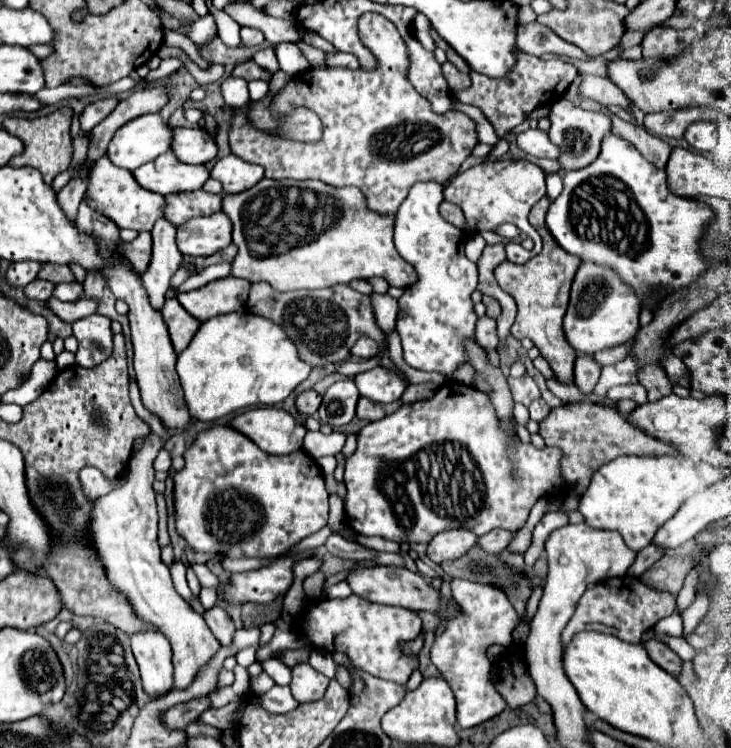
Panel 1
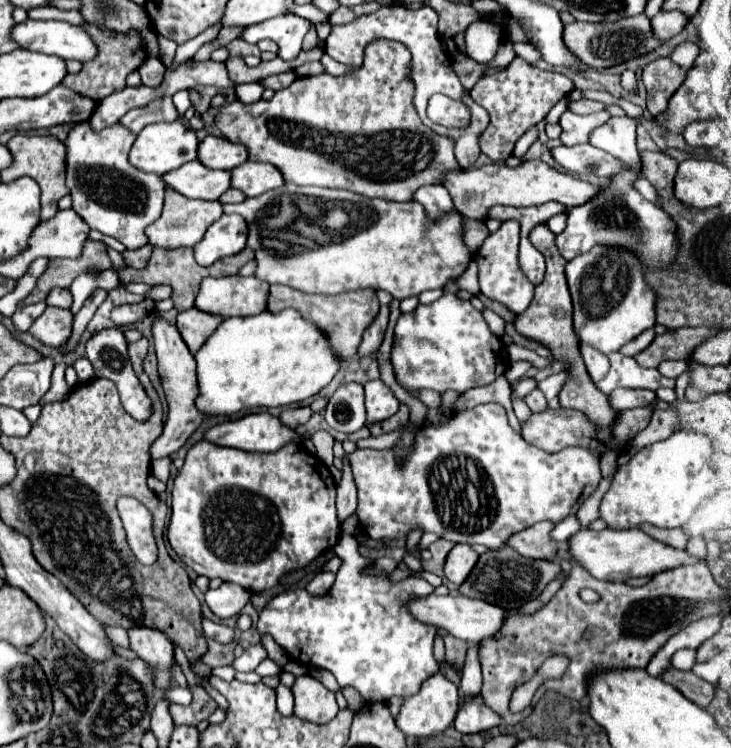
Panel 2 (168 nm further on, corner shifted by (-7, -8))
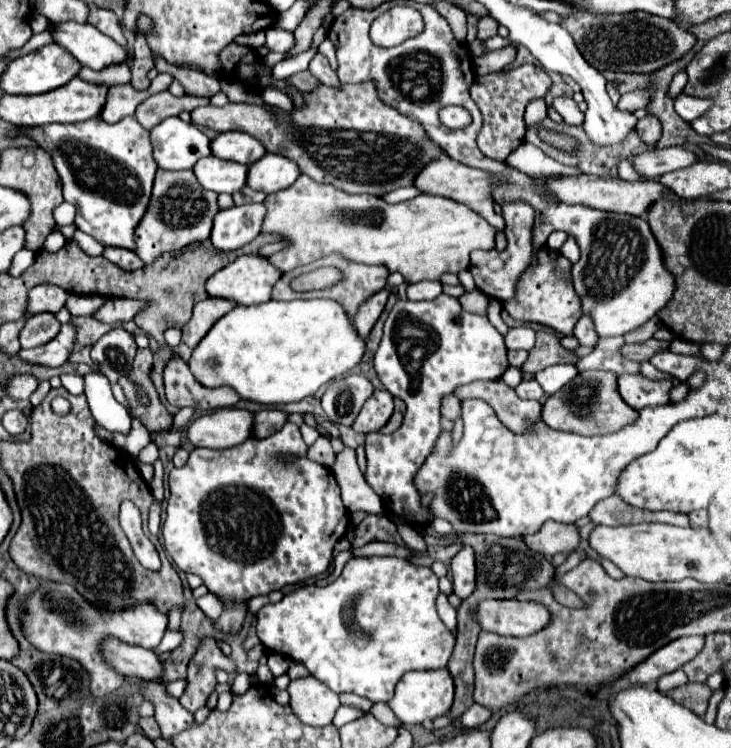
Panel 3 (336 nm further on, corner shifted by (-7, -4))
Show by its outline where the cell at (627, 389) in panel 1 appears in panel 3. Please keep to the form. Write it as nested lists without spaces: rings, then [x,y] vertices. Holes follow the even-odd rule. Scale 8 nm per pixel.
[[[640,373],[636,375],[620,375],[618,377],[618,391],[622,399],[636,411],[654,405],[668,405],[670,403],[670,389],[672,381],[668,379],[648,379]]]

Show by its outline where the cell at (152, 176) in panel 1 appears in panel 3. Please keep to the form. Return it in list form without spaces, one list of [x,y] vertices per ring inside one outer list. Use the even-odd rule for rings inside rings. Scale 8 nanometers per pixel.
[[[210,155],[196,163],[194,173],[204,189],[216,193],[236,193],[246,185],[248,165],[216,159],[214,155]]]

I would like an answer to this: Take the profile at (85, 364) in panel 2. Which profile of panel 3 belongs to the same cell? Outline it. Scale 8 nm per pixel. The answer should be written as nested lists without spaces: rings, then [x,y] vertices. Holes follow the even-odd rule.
[[[92,371],[92,373],[84,375],[84,383],[86,383],[84,395],[88,397],[88,405],[90,405],[90,411],[96,419],[96,423],[112,433],[128,435],[130,415],[114,399],[108,379],[104,375],[100,375],[98,371]]]

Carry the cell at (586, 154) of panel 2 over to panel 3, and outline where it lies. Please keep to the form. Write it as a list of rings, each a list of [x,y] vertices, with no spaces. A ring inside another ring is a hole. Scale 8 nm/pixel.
[[[666,147],[644,151],[636,159],[632,159],[632,165],[642,177],[656,179],[668,171],[684,169],[696,161],[700,161],[700,157],[694,151],[688,151],[684,147]]]

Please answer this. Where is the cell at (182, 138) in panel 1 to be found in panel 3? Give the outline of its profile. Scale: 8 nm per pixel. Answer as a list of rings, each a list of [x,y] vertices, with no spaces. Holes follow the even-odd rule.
[[[234,131],[234,133],[220,133],[212,141],[212,153],[216,157],[220,157],[220,159],[228,159],[228,161],[252,165],[260,157],[264,157],[266,149],[252,135]]]

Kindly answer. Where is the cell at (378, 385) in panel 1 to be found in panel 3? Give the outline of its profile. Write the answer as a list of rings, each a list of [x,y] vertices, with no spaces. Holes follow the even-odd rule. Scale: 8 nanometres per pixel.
[[[374,391],[374,395],[368,399],[368,403],[364,403],[360,415],[356,417],[352,429],[358,431],[358,433],[376,433],[380,431],[390,415],[392,415],[392,409],[394,409],[394,403],[392,403],[392,395],[388,391]]]

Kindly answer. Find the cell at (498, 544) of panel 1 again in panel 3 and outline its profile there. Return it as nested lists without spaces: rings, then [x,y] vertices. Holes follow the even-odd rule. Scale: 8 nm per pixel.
[[[546,521],[538,533],[526,535],[524,543],[542,555],[572,553],[580,545],[580,531],[576,525]]]

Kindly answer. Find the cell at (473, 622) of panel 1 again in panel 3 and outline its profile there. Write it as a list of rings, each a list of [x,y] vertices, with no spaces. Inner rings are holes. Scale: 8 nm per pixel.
[[[474,703],[470,709],[464,711],[464,715],[462,715],[462,723],[464,723],[466,729],[474,729],[474,727],[482,725],[484,721],[488,721],[490,715],[492,715],[492,711],[488,711],[486,707],[480,707],[478,703]]]

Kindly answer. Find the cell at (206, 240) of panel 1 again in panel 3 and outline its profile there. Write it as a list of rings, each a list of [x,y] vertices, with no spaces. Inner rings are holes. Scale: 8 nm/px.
[[[250,203],[220,211],[212,227],[212,245],[220,251],[234,251],[258,237],[266,215],[264,203]]]

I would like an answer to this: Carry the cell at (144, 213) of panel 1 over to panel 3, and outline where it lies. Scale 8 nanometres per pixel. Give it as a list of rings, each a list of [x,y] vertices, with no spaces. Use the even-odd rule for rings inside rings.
[[[134,115],[124,117],[118,123],[104,123],[94,117],[70,125],[16,127],[8,137],[16,135],[30,137],[40,149],[50,153],[64,185],[64,201],[78,209],[76,227],[80,231],[92,235],[104,247],[136,247],[134,229],[146,213],[158,165],[152,157],[150,131],[140,127]]]

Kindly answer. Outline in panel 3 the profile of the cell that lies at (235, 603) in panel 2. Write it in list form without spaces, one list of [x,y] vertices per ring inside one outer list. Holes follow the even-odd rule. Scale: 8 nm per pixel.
[[[212,593],[200,597],[200,599],[198,599],[198,607],[204,611],[204,615],[206,615],[208,619],[218,619],[220,613],[222,613],[222,611],[220,611],[220,609],[222,609],[220,599],[218,599],[218,597],[212,597]]]

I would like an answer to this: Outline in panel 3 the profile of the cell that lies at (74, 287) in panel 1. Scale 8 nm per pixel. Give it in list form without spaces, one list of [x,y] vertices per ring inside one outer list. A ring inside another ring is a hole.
[[[40,285],[28,293],[28,317],[38,313],[56,313],[64,307],[68,293],[56,285]]]

